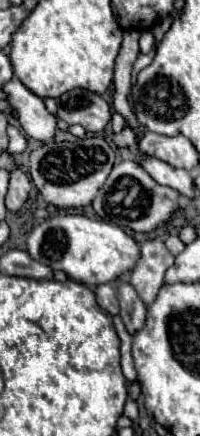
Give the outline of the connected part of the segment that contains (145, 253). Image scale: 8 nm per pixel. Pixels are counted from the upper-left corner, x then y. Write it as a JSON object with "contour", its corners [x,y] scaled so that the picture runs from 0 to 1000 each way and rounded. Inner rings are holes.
{"contour":[[[745,548],[705,562],[705,585],[655,622],[655,654],[695,681],[745,700],[785,681],[825,622],[865,608],[865,585],[805,548]]]}

